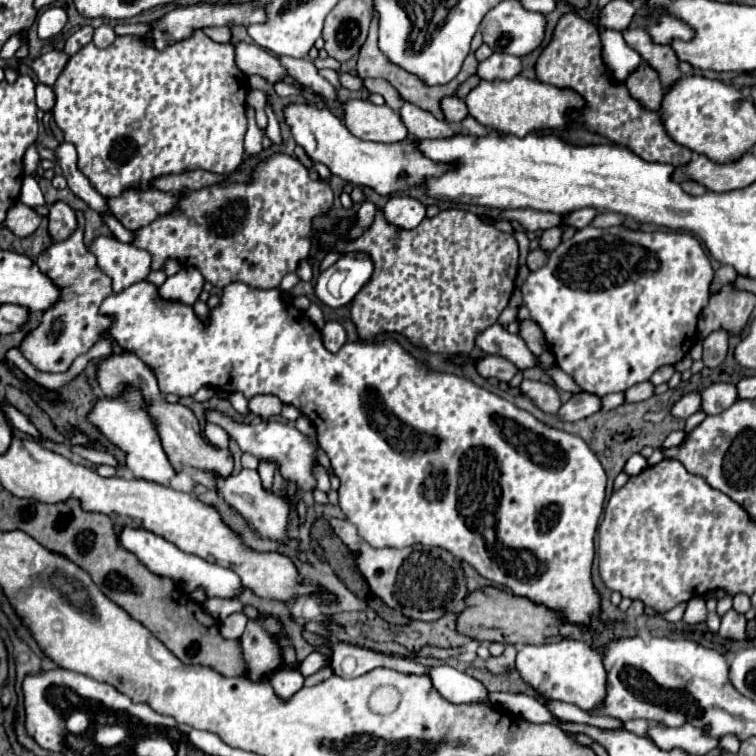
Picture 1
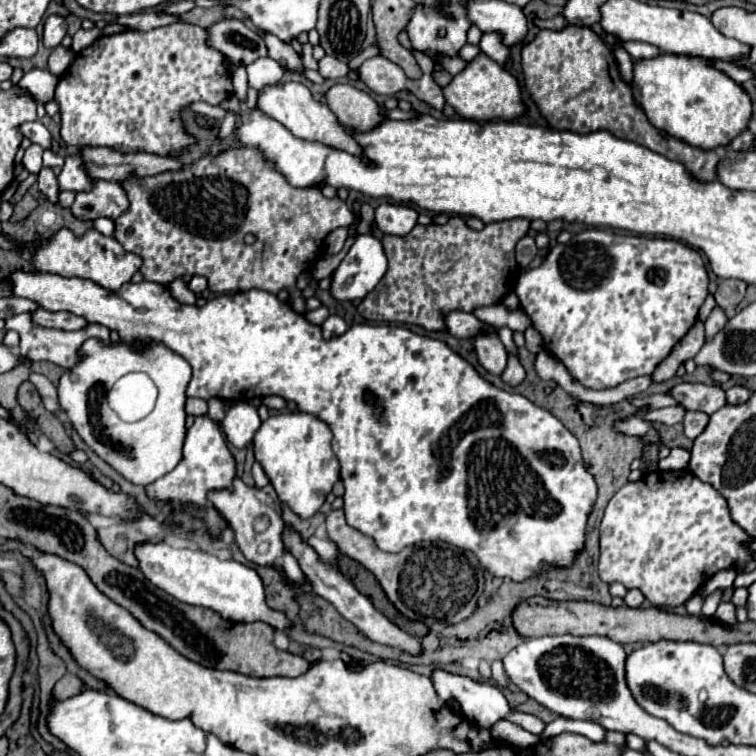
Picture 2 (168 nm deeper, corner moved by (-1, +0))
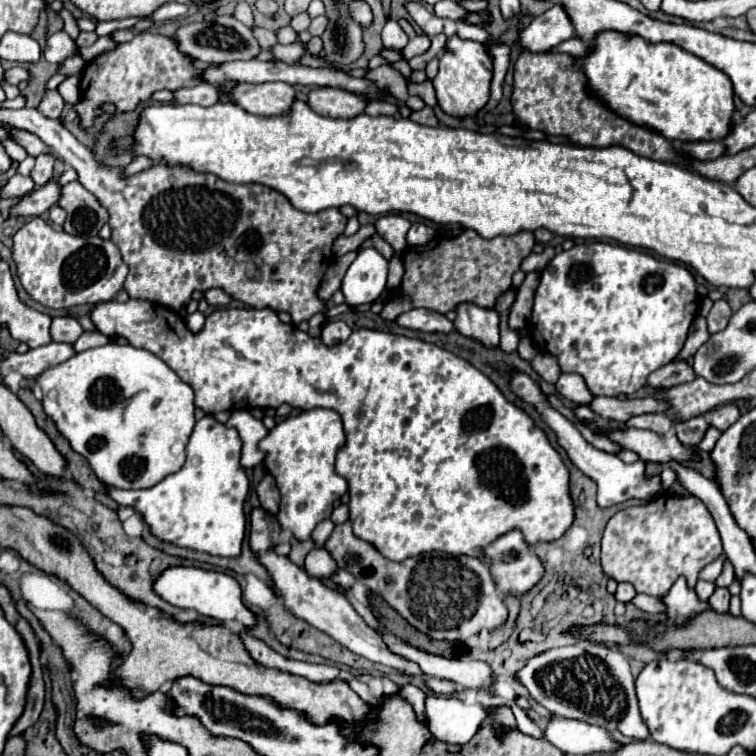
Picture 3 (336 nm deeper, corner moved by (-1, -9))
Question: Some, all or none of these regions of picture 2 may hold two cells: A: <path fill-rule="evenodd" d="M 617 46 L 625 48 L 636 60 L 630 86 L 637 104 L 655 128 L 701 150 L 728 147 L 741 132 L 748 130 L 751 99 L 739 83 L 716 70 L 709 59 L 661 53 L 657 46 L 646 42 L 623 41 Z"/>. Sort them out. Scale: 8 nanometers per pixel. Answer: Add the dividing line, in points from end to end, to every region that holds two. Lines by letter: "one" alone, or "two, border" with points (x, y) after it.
A: two, border (661, 55), (648, 59), (636, 61)

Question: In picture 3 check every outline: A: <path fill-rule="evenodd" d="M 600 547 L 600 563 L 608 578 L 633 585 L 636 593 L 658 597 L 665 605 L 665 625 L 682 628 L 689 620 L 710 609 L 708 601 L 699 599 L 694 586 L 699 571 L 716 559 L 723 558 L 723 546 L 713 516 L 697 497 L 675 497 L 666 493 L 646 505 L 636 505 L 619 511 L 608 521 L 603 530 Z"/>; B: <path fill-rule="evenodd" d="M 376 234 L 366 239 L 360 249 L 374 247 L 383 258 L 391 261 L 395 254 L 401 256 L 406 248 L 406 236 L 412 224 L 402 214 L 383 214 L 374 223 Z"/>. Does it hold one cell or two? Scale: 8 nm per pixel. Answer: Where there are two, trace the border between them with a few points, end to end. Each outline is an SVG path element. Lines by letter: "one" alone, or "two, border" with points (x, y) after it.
A: two, border (692, 587), (681, 575), (660, 598)
B: two, border (375, 234), (380, 236), (396, 253)

